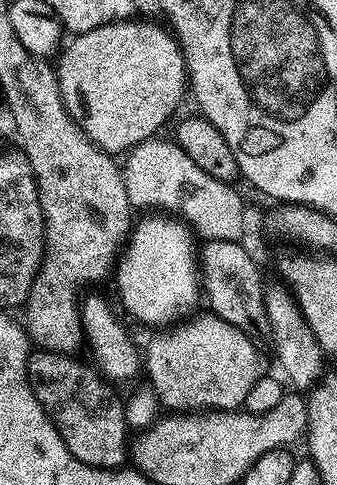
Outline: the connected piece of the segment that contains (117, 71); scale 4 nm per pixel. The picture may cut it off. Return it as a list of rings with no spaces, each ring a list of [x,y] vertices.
[[[137,20],[112,21],[110,25],[95,31],[76,34],[73,42],[64,46],[60,54],[61,62],[55,65],[59,91],[69,118],[83,130],[92,145],[97,145],[110,155],[124,154],[139,142],[156,138],[160,134],[157,132],[176,111],[181,92],[187,89],[185,56],[181,53],[177,38],[168,28],[160,29],[149,21]]]

